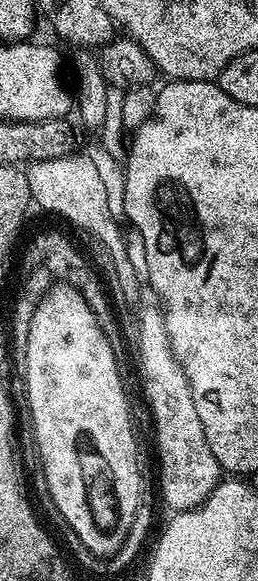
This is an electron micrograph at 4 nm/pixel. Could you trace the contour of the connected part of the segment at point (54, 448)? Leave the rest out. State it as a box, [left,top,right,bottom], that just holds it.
[23,284,141,559]

